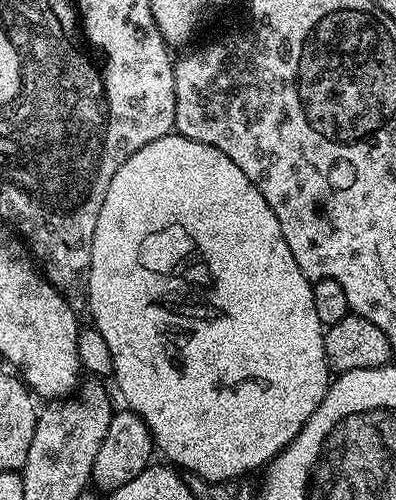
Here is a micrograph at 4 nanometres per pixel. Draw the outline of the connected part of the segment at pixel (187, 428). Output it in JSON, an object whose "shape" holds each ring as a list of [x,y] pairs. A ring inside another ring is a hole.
{"shape":[[[173,131],[162,139],[154,139],[154,143],[146,143],[146,147],[142,147],[134,155],[130,155],[130,159],[120,162],[114,179],[110,179],[110,188],[106,190],[106,199],[102,199],[102,211],[98,211],[98,227],[94,227],[92,258],[88,268],[88,284],[86,286],[88,309],[92,312],[93,319],[96,320],[93,321],[94,328],[101,333],[103,339],[106,339],[106,344],[110,347],[110,354],[113,355],[111,376],[114,380],[116,379],[116,385],[120,388],[121,395],[124,396],[123,404],[133,413],[138,414],[150,427],[155,448],[159,452],[161,449],[169,457],[167,460],[177,470],[197,473],[202,475],[202,479],[210,479],[211,481],[243,478],[245,476],[243,473],[248,473],[251,469],[256,468],[259,470],[261,467],[267,466],[269,461],[274,460],[296,438],[298,431],[302,431],[306,419],[310,419],[310,415],[314,415],[318,403],[322,403],[322,399],[328,390],[330,370],[326,363],[326,351],[324,350],[324,330],[326,326],[318,319],[318,311],[314,311],[312,287],[313,282],[306,275],[302,275],[302,267],[298,267],[290,247],[286,244],[286,239],[282,239],[282,227],[278,227],[278,219],[275,217],[274,211],[270,211],[270,203],[266,203],[266,199],[262,199],[262,191],[258,191],[258,187],[254,187],[254,183],[250,183],[250,179],[246,179],[242,167],[238,167],[238,163],[234,163],[234,159],[222,155],[222,151],[218,151],[218,147],[194,139],[186,139],[180,133]]]}

